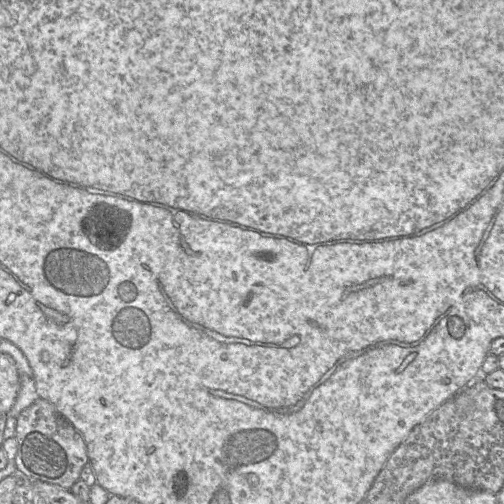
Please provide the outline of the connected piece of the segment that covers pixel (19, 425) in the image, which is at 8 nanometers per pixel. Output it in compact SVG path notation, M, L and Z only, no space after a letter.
M38 398L16 419L17 474L23 479L42 481L70 490L88 463L86 444L72 423L48 401Z

